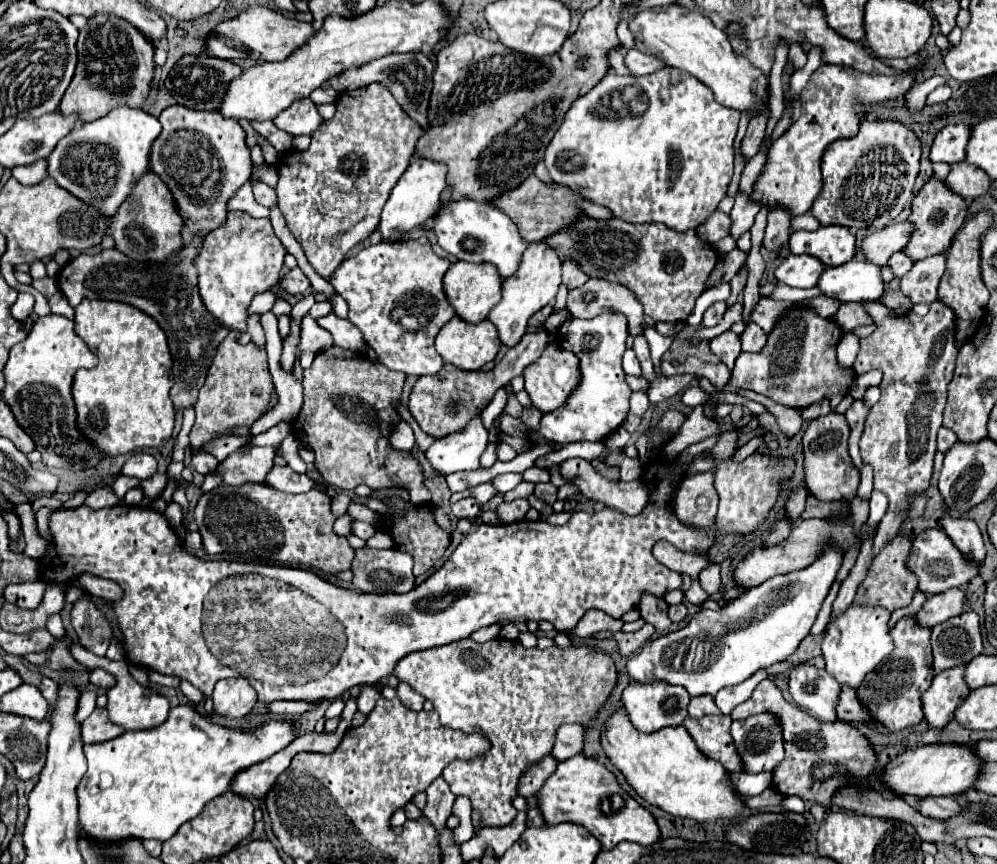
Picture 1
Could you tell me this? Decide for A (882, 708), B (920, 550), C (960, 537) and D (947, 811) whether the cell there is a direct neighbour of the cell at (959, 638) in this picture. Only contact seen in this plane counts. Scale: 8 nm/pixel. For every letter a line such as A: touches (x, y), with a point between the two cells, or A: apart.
A: touches (931, 650)
B: apart
C: apart
D: apart

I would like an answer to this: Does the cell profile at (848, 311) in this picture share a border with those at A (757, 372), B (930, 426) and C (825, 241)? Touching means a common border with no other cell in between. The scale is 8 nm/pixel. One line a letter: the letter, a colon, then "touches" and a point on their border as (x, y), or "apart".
A: touches (838, 324)
B: touches (866, 311)
C: apart

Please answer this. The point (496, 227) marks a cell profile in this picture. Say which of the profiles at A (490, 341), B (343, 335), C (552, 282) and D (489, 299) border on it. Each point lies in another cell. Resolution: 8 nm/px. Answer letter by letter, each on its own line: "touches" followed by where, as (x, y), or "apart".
A: apart
B: apart
C: touches (519, 262)
D: touches (483, 263)

